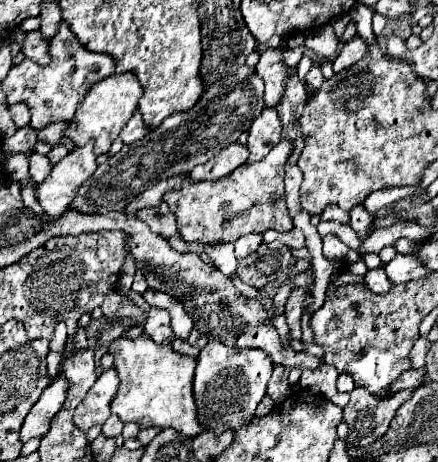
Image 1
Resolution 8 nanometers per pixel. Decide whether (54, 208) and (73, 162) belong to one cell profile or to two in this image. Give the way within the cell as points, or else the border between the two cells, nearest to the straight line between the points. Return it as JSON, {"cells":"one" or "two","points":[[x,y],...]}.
{"cells":"one","points":[[63,185]]}

